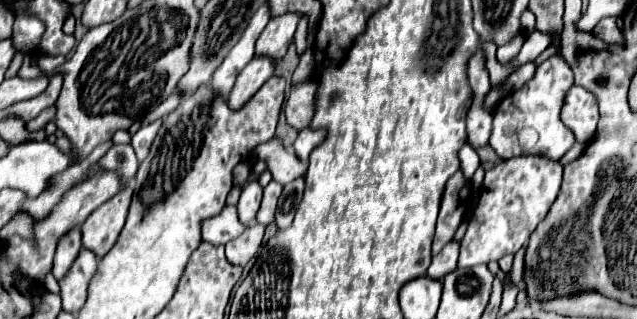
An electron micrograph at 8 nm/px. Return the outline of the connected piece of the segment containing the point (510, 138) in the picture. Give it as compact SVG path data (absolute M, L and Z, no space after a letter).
M555 54L535 70L533 78L525 86L505 96L505 100L501 100L493 112L493 130L489 138L497 156L513 158L519 154L539 154L551 160L559 160L575 144L573 132L561 122L561 108L571 86L573 72L565 60Z

